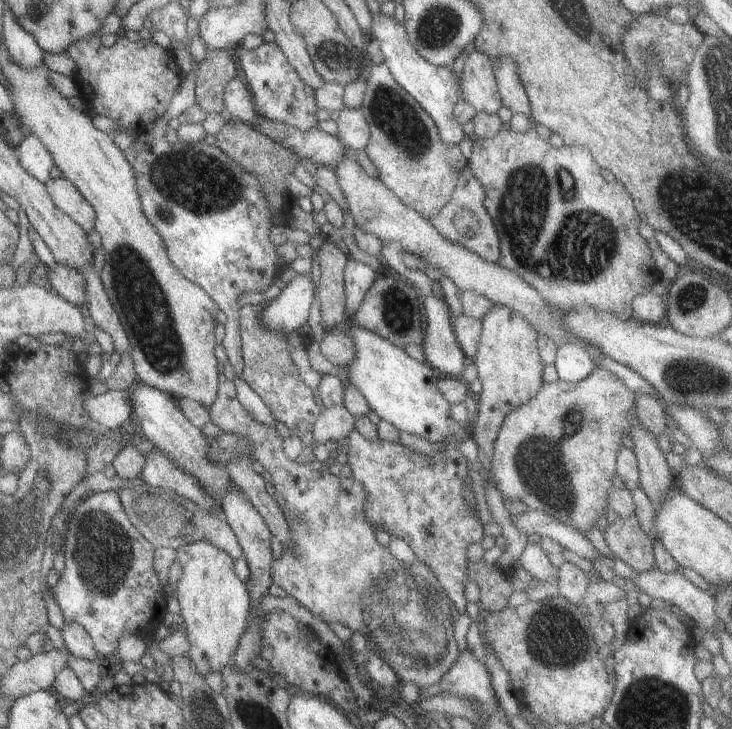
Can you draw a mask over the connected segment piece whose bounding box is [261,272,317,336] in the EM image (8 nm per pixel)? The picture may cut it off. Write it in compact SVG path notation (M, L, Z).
M293 274L281 292L261 312L263 324L275 332L297 332L309 318L311 302L315 300L317 284L311 274Z

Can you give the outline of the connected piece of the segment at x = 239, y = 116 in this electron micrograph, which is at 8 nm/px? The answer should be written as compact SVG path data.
M239 76L225 84L223 108L229 112L231 122L241 122L241 124L251 126L257 120L257 114L255 114L253 104L251 104L251 94Z

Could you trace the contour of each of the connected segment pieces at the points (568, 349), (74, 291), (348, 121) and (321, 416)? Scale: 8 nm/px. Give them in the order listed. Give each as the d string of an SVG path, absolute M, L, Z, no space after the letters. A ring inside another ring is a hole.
M561 344L557 348L553 368L557 372L557 380L563 382L579 382L595 372L593 360L589 360L587 352L577 344Z
M45 264L45 280L51 292L55 292L57 296L61 296L63 300L67 300L69 304L83 304L83 278L77 274L77 270L73 270L67 264L53 264L51 268Z
M341 110L335 124L335 138L341 142L345 150L359 152L365 150L365 146L369 146L369 128L359 110Z
M321 406L319 414L315 416L313 424L311 424L311 438L313 444L325 444L327 440L341 440L345 438L351 430L355 430L355 420L347 414L347 410L343 406L333 406L333 408L325 408Z

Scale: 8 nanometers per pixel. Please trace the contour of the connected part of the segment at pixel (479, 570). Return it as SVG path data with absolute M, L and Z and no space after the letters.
M483 560L467 564L467 580L479 584L479 604L487 614L495 614L505 610L505 604L513 590L505 582L503 576L495 570L495 566L487 566Z

